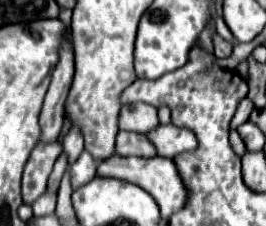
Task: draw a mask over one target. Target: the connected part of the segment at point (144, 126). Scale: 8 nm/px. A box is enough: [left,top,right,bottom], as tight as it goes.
[119,102,159,134]

